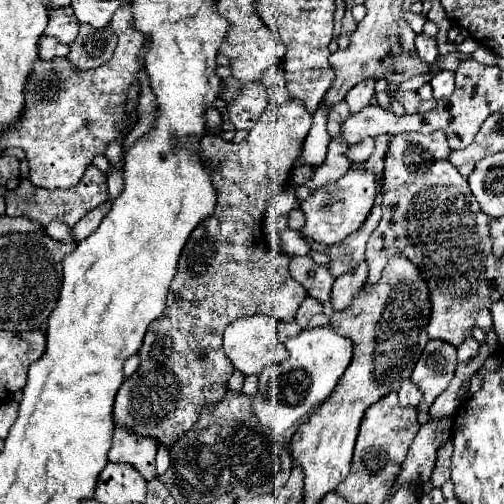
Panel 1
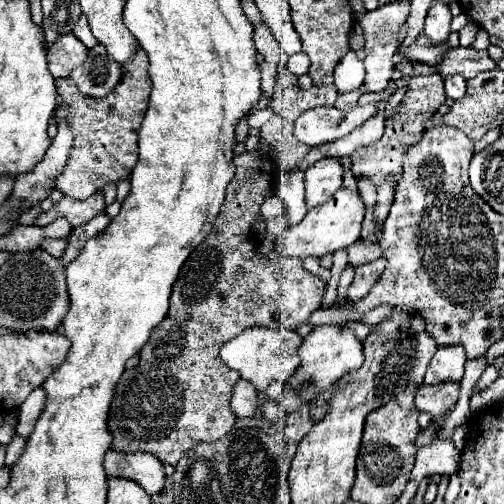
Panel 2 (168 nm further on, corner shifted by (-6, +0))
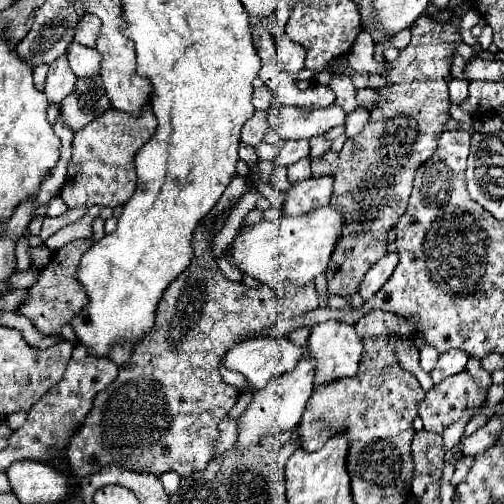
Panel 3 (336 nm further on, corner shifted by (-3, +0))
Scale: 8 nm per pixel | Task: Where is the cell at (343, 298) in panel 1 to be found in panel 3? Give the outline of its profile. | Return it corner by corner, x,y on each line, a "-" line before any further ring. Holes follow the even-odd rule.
387,254
369,268
363,282
359,284
359,294
363,296
363,300
369,300
389,280
395,266
397,266
397,254

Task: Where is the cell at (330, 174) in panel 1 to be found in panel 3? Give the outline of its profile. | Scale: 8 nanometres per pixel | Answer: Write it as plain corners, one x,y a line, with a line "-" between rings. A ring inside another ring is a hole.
321,176
321,178
307,178
301,182
295,182
285,196
283,214
285,216
299,216
305,212
311,212
319,206
329,204
333,194
333,176

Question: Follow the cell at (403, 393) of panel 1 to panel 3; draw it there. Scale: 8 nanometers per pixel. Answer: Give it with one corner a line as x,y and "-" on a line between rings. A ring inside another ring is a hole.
459,372
445,378
441,384
435,384
427,392
419,404
419,416
425,430
441,434
451,422
461,418
463,410
471,408
477,412
485,398
487,392
479,392
477,384
473,384
473,378
467,372

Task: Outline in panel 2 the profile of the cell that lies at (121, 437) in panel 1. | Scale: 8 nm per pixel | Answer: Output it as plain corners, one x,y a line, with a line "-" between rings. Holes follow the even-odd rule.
108,450
104,458
104,470
108,478
126,478
140,484
148,496
160,494
164,488
164,468
156,456
148,452
122,454

